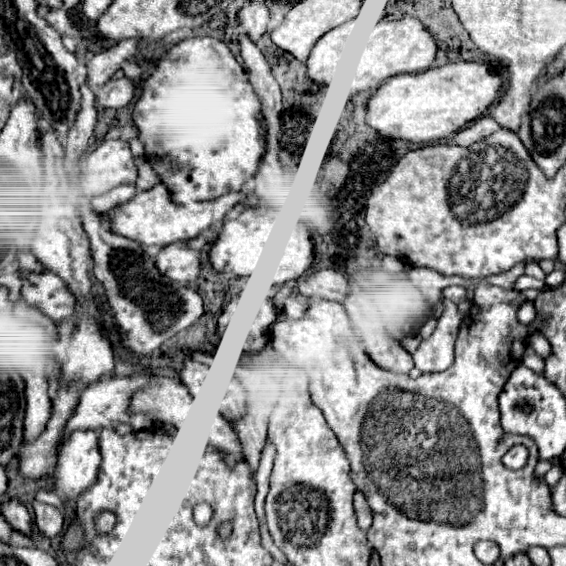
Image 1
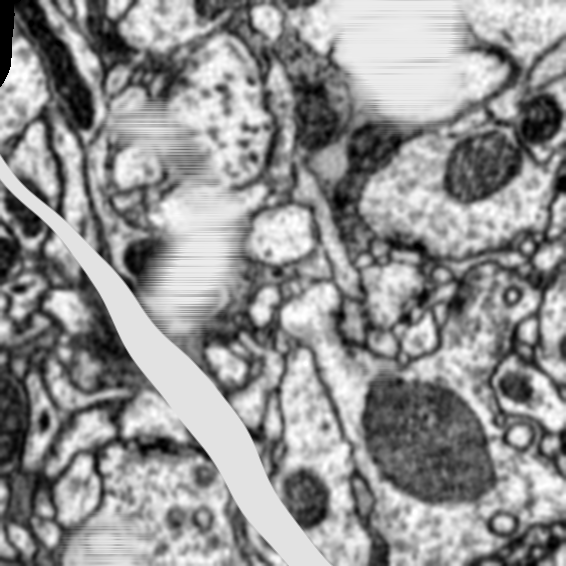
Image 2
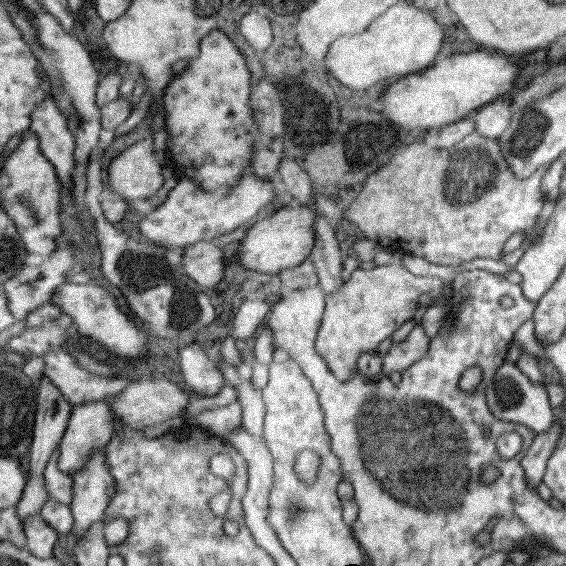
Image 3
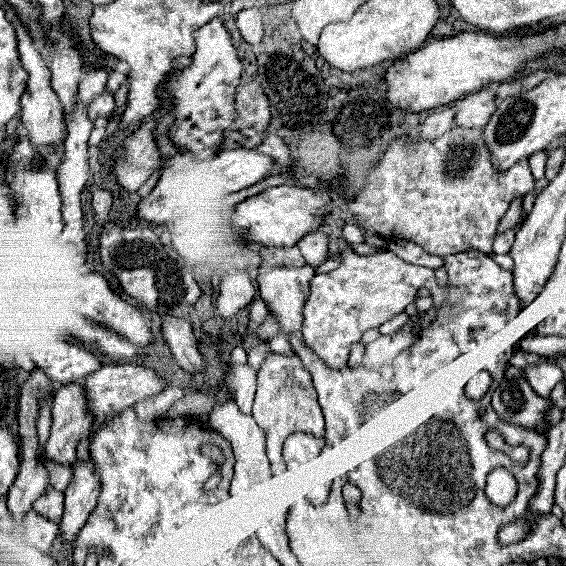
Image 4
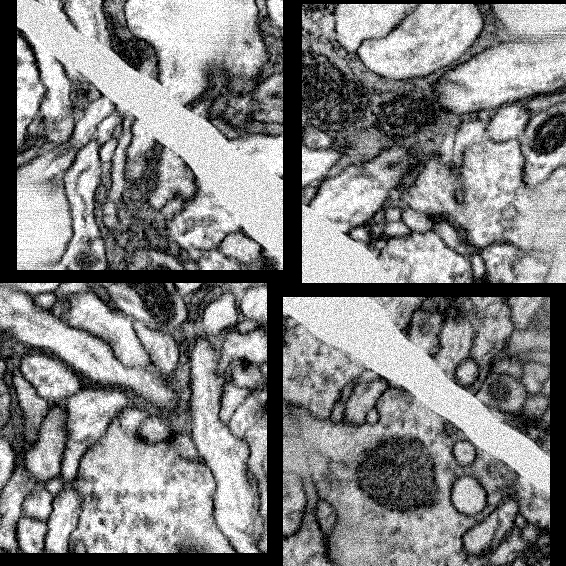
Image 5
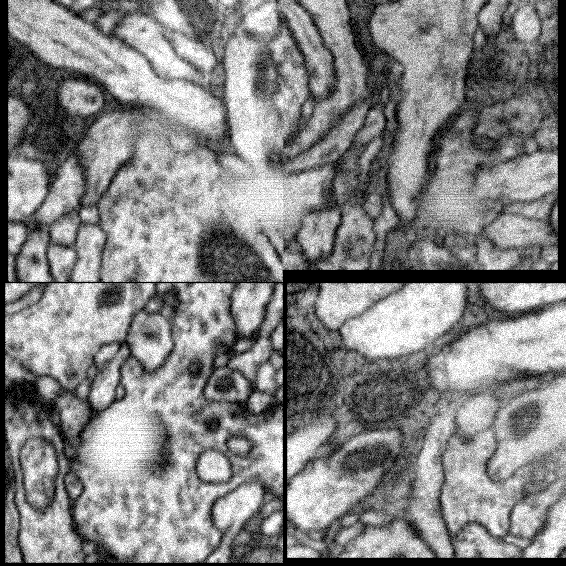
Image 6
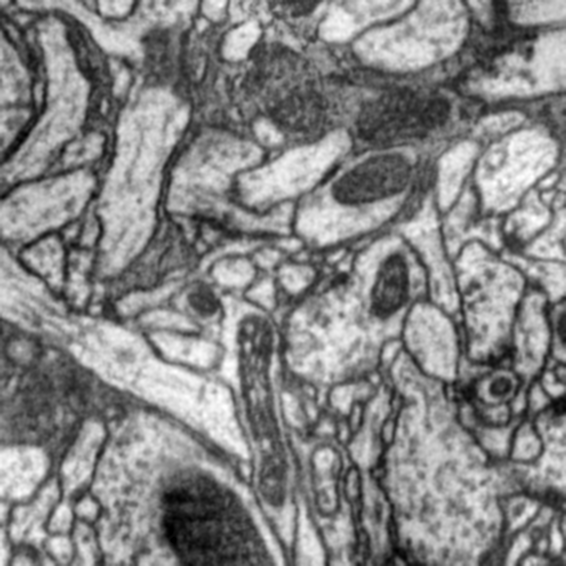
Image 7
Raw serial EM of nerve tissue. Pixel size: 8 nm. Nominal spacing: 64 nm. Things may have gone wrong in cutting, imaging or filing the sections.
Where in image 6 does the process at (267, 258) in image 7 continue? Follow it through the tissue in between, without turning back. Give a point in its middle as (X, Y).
(551, 254)

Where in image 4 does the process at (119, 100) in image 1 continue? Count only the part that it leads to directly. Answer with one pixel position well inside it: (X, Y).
(103, 107)

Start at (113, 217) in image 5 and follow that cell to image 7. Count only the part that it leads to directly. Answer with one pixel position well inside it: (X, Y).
(91, 229)

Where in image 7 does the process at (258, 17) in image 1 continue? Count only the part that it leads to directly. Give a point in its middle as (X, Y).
(236, 47)

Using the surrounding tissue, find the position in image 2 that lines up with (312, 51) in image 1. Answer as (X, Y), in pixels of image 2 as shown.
(331, 47)

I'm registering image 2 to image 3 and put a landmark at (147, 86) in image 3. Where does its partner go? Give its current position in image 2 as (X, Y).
(154, 80)

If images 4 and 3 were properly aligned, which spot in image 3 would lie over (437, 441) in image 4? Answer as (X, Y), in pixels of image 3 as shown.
(430, 431)

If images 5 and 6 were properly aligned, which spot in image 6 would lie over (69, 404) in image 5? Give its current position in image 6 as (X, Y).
(100, 123)

